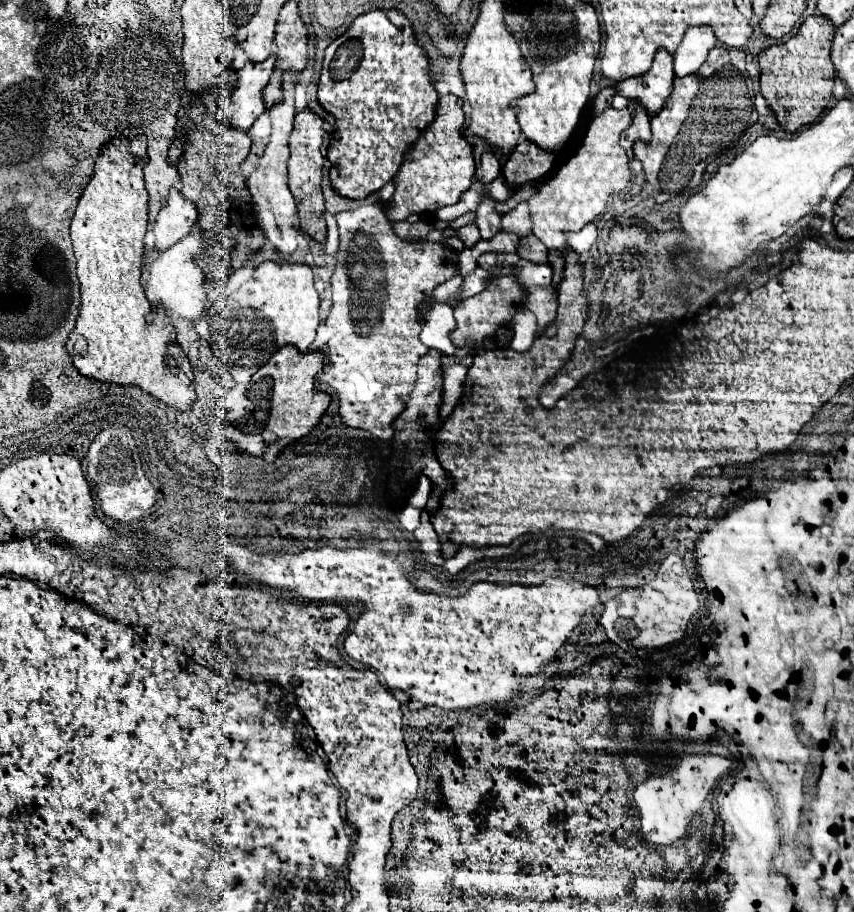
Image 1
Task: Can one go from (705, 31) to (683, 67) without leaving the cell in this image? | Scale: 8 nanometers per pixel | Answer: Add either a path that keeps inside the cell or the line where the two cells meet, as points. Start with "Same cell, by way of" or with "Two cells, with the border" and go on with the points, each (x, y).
Same cell, by way of (698, 51)

